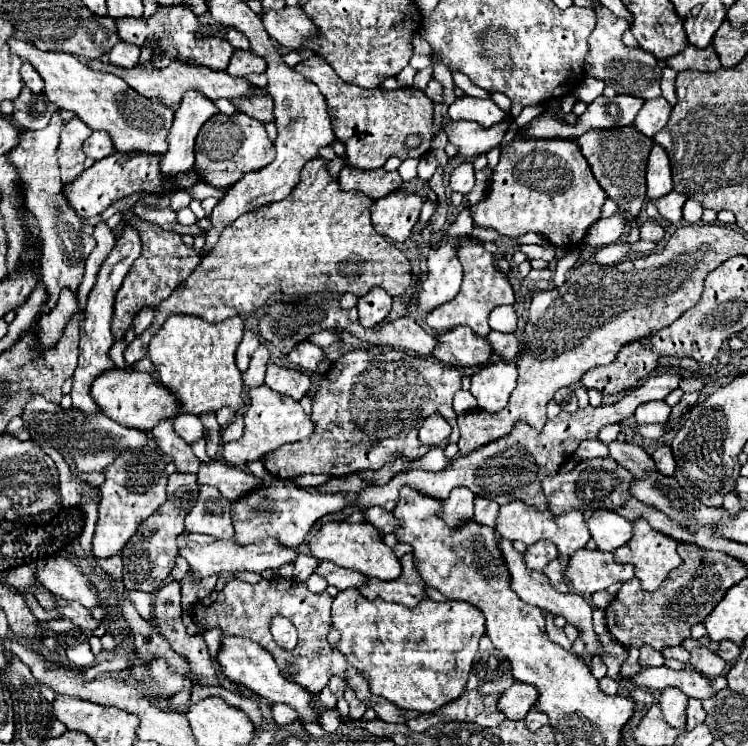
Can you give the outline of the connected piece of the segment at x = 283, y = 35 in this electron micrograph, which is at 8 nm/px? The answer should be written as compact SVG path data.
M285 6L279 12L267 12L263 16L263 24L277 44L291 50L303 50L303 44L319 34L319 28L307 18L303 8Z

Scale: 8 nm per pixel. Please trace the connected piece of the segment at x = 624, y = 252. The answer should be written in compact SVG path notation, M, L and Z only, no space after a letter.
M635 242L635 244L613 244L613 246L603 246L595 252L595 262L601 264L601 266L613 266L613 264L619 264L621 260L633 256L633 254L639 254L639 252L651 252L657 244L649 244L649 242Z

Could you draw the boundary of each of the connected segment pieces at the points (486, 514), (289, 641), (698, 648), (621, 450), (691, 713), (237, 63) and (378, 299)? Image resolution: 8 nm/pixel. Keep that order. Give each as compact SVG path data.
M477 496L475 498L475 520L479 520L481 524L491 524L495 526L495 518L499 514L499 504Z
M275 616L275 618L271 620L269 630L271 630L271 634L273 634L273 640L275 640L281 648L285 648L285 650L293 650L293 648L295 648L295 627L289 619Z
M693 638L683 640L681 646L691 654L689 664L691 664L697 672L701 672L701 674L705 674L705 676L709 676L709 678L723 674L723 670L725 670L725 660L719 658L717 654L713 654L709 648L701 646L701 644L699 644L697 640L693 640Z
M613 440L607 446L609 446L609 458L617 460L623 468L627 468L635 476L639 476L641 472L645 474L647 470L655 468L651 456L641 446L637 446L637 444Z
M689 698L689 706L687 706L687 730L697 728L699 724L703 724L703 720L705 720L705 710L701 706L701 700Z
M235 50L233 56L231 56L231 64L229 64L227 72L235 78L247 78L251 74L265 72L265 64L251 50L247 50L247 52L245 50Z
M373 288L367 292L367 296L359 298L359 302L357 302L359 324L363 328L373 328L379 322L383 322L391 312L392 301L392 297L381 288Z

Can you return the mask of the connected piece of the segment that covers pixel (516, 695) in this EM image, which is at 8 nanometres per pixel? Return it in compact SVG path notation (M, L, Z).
M515 682L501 698L497 700L499 712L503 712L509 720L523 720L525 712L535 704L535 688L531 684Z

